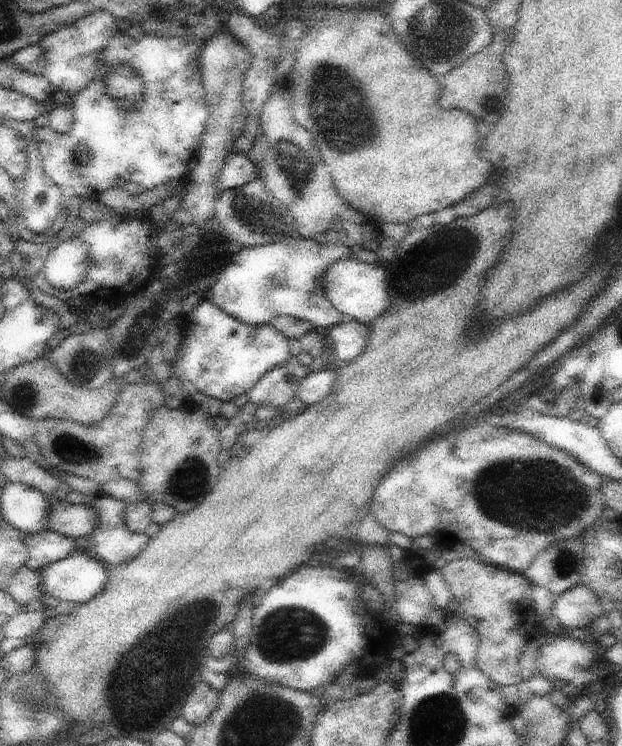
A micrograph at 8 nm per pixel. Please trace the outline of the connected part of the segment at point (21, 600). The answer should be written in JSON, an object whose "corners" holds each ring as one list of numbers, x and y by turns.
{"corners":[[24,565,12,578,12,582,4,588,16,600,18,604,28,604,34,598,41,598,42,592,42,574,39,570,32,570]]}

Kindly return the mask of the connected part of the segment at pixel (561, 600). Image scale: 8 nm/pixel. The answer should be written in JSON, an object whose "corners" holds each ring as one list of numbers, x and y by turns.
{"corners":[[582,583,557,596,554,606,553,612,565,630,588,629,605,613,598,597]]}

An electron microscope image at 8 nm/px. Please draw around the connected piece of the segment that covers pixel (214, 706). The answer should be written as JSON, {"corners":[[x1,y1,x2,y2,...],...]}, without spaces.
{"corners":[[200,681,185,700,182,717,196,727,204,720,208,720,212,716,212,712,218,710,220,698,221,696,214,688,210,688,206,682]]}

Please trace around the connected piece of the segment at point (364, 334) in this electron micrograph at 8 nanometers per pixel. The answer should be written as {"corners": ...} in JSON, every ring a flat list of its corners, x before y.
{"corners":[[345,317,342,323,332,328,328,336,333,342,333,352,338,362,350,364,366,350,370,340,370,327]]}

